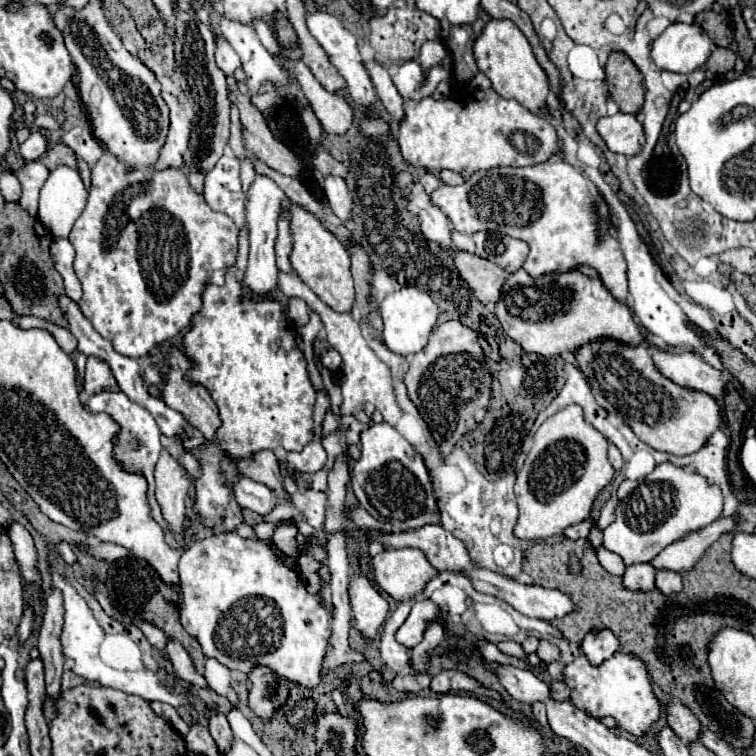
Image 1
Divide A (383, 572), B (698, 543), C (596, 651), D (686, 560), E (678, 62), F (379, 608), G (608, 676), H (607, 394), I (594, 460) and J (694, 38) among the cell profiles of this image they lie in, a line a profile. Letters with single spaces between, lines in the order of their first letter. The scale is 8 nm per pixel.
A
B D
C
E J
F
G
H
I

